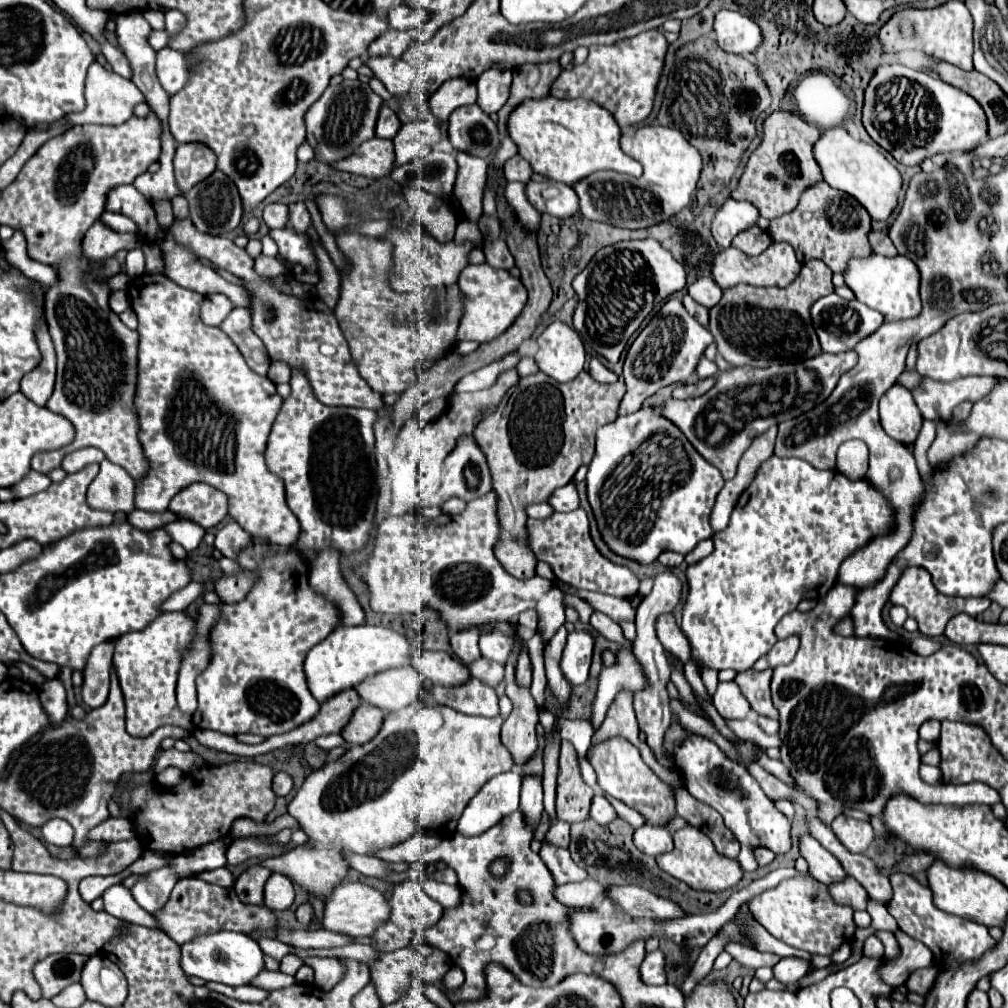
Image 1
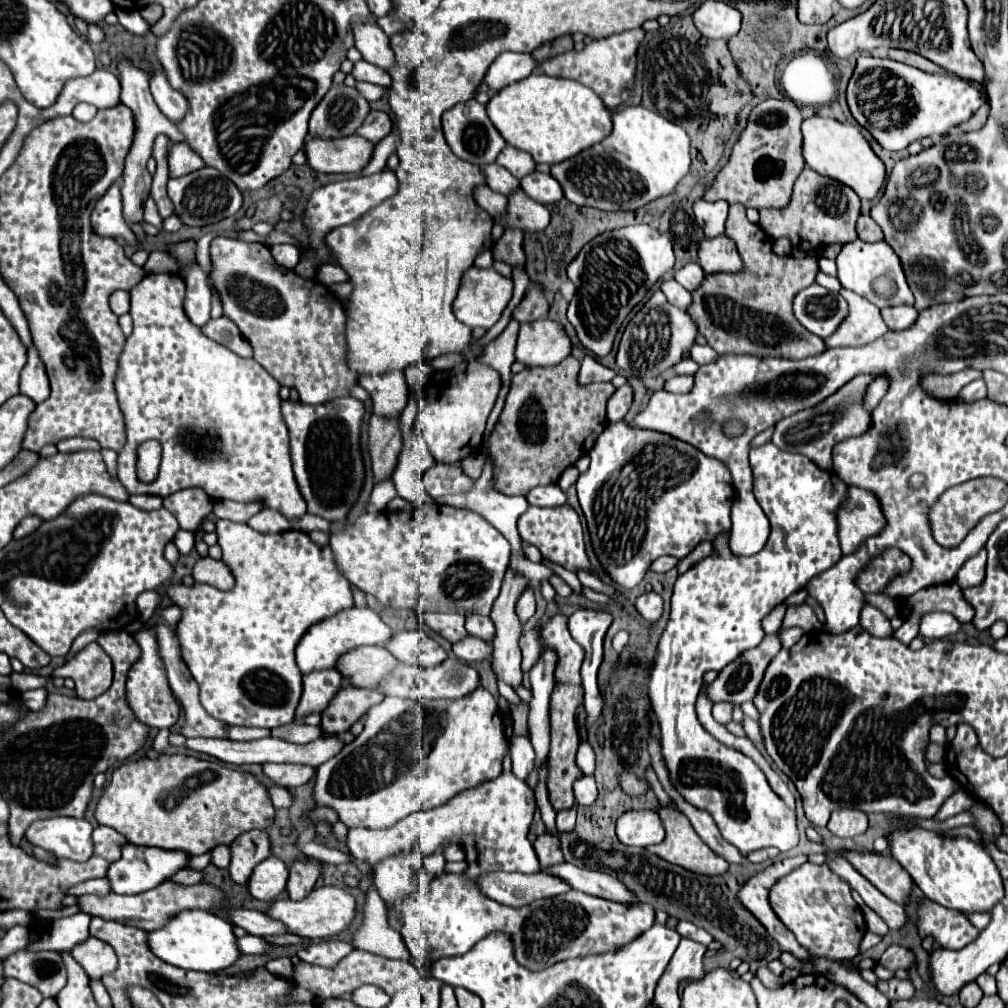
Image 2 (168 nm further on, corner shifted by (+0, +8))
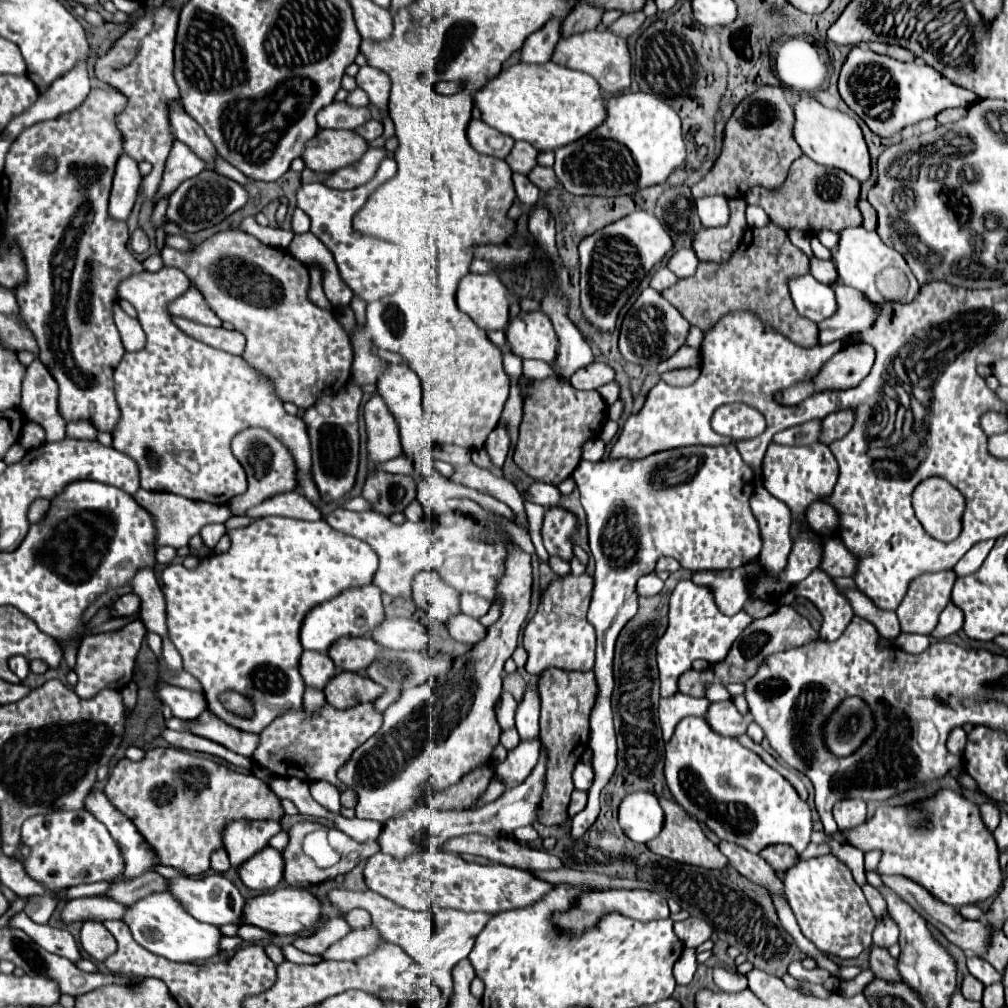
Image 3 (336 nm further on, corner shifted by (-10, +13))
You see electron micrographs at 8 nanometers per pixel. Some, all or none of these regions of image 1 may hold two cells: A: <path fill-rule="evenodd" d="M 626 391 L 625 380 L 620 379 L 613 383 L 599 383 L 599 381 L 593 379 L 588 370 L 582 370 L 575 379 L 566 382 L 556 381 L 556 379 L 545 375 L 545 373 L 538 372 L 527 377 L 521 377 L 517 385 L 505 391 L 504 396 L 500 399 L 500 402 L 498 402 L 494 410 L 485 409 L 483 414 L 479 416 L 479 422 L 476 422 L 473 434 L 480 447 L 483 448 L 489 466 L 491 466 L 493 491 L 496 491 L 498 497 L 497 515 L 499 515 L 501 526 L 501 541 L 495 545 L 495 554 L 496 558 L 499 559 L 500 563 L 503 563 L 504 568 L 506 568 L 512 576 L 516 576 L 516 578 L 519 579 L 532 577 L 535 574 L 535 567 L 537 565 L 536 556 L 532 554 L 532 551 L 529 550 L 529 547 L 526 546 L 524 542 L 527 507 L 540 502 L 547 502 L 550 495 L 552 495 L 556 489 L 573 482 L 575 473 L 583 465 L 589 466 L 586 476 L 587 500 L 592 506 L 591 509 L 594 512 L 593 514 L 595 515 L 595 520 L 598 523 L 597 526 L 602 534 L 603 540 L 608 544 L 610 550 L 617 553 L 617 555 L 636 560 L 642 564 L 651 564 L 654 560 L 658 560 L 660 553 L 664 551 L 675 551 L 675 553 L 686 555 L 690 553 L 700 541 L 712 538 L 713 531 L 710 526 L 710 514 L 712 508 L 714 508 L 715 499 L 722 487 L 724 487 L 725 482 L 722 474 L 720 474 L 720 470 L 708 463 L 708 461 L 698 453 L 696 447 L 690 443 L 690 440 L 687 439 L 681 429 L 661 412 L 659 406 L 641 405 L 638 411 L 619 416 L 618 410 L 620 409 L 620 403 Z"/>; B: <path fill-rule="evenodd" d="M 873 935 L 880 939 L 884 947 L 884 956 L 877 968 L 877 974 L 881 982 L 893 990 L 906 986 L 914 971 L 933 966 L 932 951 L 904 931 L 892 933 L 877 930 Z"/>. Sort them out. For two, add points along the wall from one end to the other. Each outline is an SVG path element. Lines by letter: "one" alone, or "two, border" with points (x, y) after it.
A: two, border (618, 415), (610, 422), (602, 424), (594, 433), (594, 453), (589, 466)
B: two, border (894, 933), (898, 950), (892, 957), (883, 958)

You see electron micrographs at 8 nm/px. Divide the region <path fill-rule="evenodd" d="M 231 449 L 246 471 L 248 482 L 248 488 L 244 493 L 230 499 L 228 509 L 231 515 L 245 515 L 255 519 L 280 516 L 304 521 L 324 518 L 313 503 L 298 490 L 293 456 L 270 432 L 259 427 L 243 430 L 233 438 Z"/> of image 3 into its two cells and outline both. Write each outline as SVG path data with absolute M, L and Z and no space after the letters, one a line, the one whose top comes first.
M259 427L243 430L231 442L234 457L242 464L247 475L248 488L239 496L232 497L228 509L231 515L245 515L247 510L278 494L298 490L293 456L274 435Z
M300 490L278 494L266 500L258 506L247 510L245 516L250 518L261 518L267 516L280 516L283 518L294 518L296 520L316 521L324 516L308 501Z

